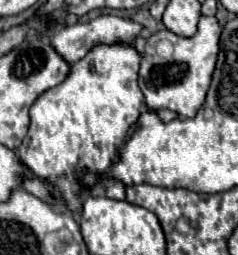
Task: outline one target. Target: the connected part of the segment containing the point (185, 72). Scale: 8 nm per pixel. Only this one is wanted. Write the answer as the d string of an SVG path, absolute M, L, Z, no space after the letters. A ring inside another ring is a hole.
M202 16L198 32L192 38L180 38L170 30L160 30L146 40L138 82L144 92L144 102L152 110L174 110L180 116L194 118L206 100L206 92L212 82L216 58L220 52L222 26L214 16Z

